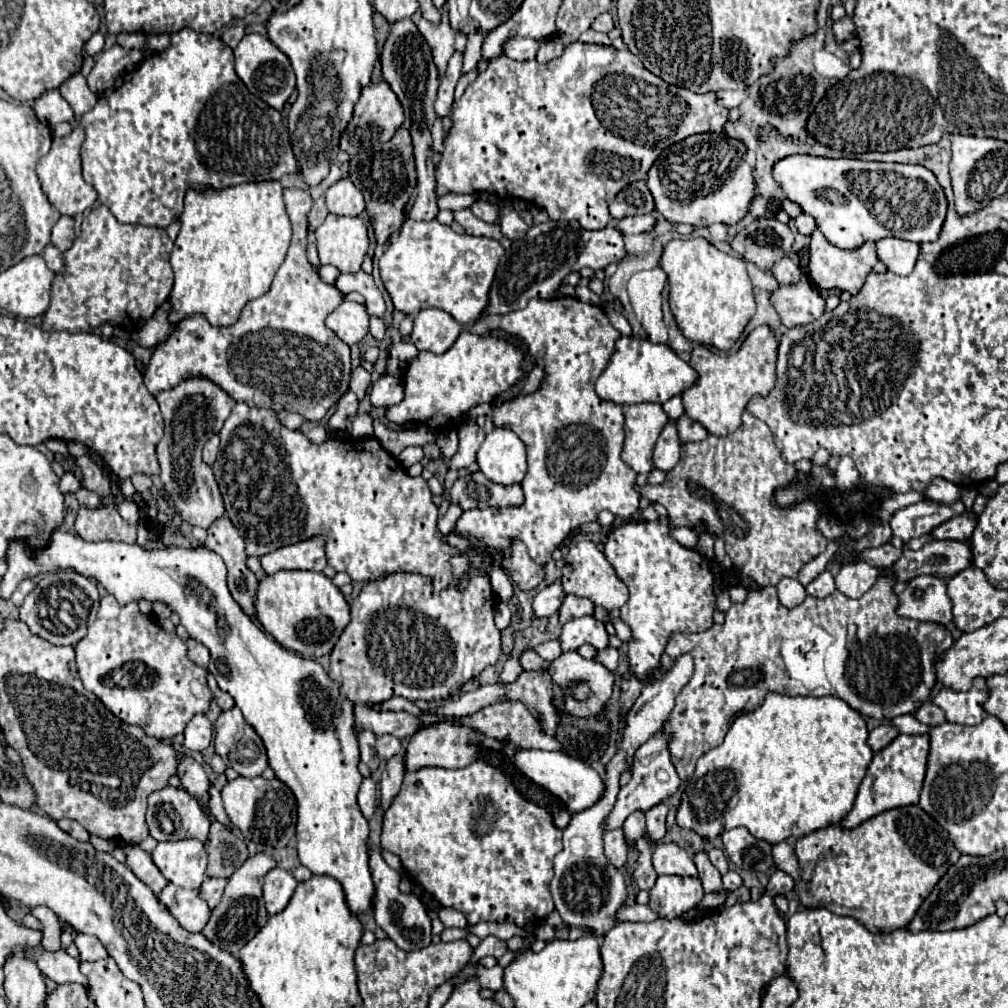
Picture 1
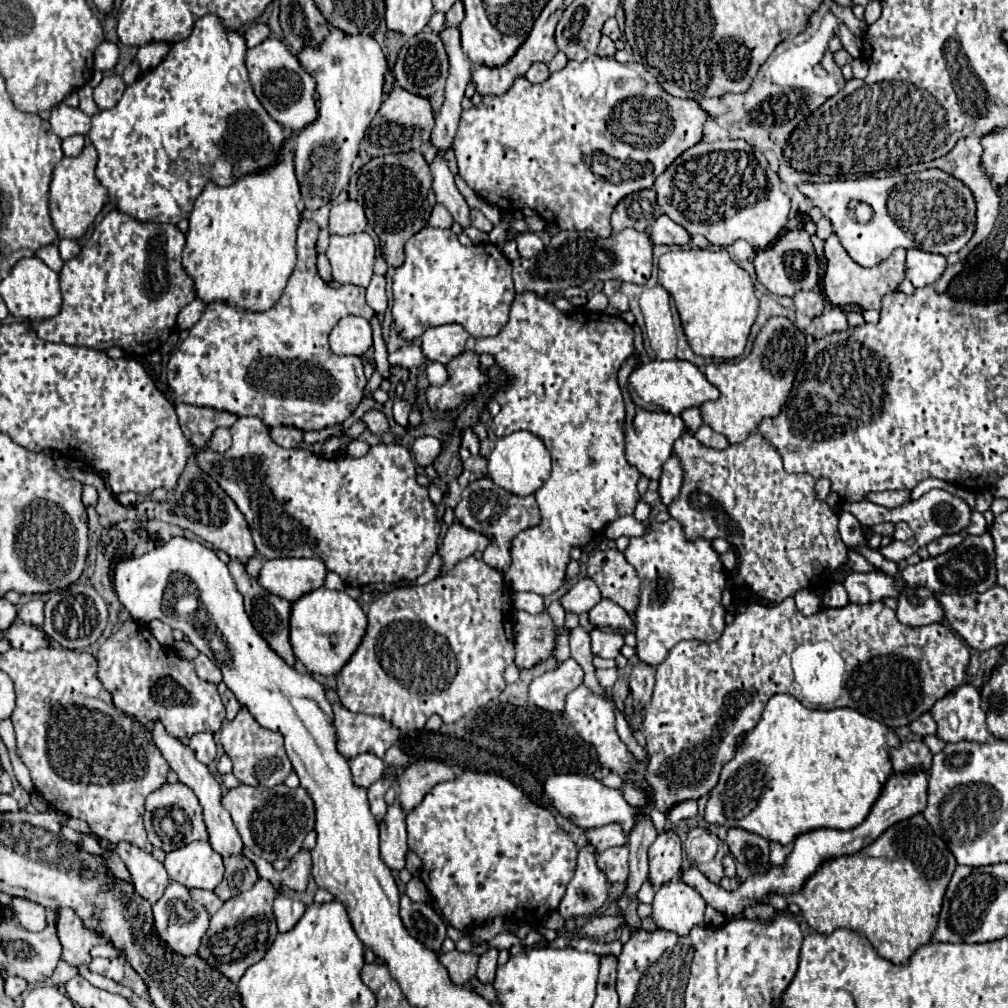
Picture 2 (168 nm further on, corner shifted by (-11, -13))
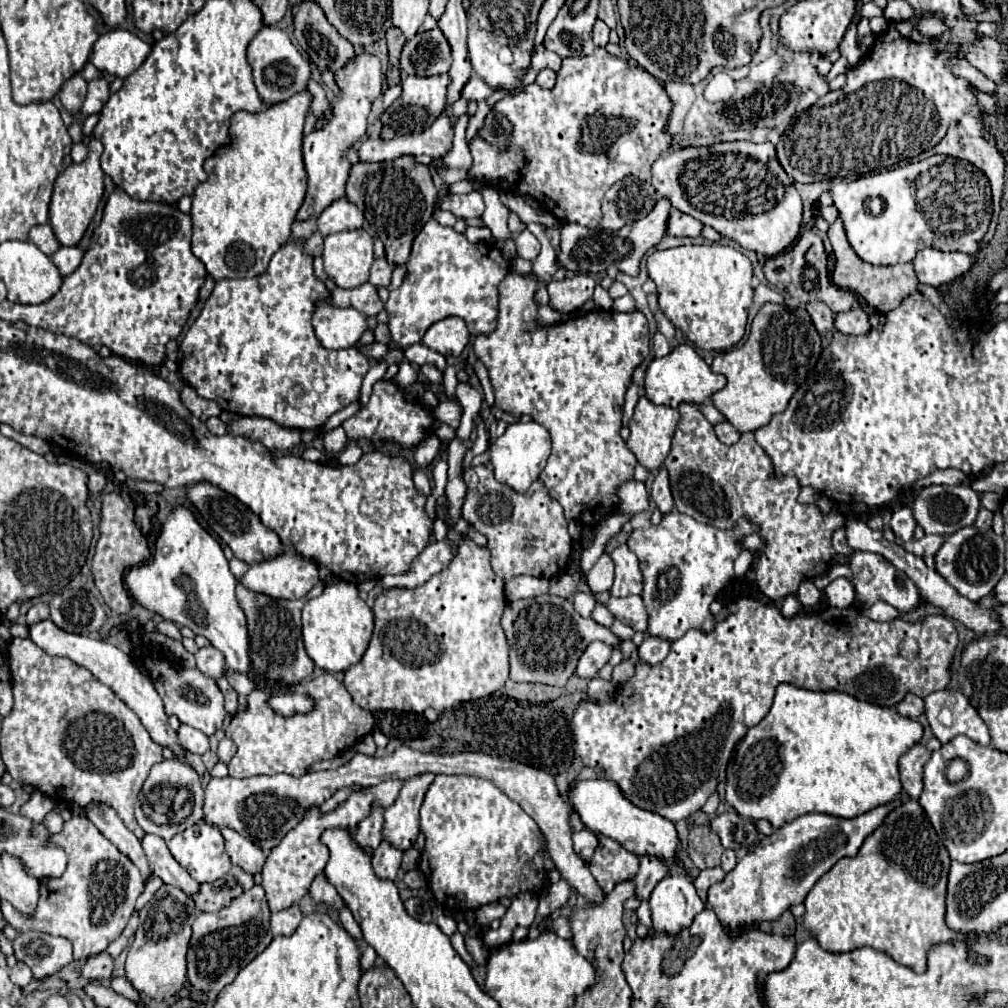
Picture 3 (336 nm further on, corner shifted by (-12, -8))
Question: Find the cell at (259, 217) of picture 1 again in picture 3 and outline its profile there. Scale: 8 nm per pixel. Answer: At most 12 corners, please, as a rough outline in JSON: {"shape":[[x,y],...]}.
{"shape":[[310,93],[232,117],[192,195],[208,275],[266,273],[306,193]]}

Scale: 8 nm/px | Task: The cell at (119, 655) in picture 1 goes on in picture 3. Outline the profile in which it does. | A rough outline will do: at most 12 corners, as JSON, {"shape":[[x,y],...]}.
{"shape":[[150,657],[166,713],[212,735],[226,715],[216,681]]}

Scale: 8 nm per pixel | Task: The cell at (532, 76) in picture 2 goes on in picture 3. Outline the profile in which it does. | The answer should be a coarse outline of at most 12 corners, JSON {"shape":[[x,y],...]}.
{"shape":[[542,69],[536,83],[544,89],[554,87],[556,73],[552,69]]}

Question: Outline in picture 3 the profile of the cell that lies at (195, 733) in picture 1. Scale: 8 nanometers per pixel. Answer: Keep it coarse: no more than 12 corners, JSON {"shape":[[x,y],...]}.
{"shape":[[188,725],[178,731],[186,751],[204,755],[210,749],[208,737]]}

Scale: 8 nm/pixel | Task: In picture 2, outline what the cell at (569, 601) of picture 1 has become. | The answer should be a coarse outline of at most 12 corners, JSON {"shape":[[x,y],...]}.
{"shape":[[607,598],[589,610],[593,626],[635,632],[635,618]]}

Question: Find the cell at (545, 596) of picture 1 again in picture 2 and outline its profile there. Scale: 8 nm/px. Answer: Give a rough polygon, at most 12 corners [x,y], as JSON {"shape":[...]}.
{"shape":[[581,578],[559,600],[583,614],[603,600],[595,580]]}

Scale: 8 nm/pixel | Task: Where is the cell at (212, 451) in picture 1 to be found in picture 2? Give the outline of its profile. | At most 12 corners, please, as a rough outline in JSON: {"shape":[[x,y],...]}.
{"shape":[[215,428],[209,446],[225,452],[231,446],[231,432]]}

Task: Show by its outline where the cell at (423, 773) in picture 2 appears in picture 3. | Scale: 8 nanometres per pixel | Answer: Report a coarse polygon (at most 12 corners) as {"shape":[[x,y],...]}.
{"shape":[[434,773],[408,779],[386,809],[384,839],[406,851]]}

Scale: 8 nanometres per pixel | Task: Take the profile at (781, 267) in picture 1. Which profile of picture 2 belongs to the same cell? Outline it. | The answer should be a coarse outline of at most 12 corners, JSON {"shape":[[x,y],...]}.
{"shape":[[797,292],[797,312],[811,320],[821,316],[825,296],[821,292]]}

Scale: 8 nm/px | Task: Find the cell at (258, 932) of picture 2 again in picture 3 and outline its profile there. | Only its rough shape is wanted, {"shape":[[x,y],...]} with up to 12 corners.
{"shape":[[262,885],[202,913],[194,989],[218,995],[274,939]]}

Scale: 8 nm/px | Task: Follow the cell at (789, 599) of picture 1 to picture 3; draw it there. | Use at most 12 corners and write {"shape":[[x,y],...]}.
{"shape":[[802,581],[796,597],[804,607],[820,601],[812,581]]}

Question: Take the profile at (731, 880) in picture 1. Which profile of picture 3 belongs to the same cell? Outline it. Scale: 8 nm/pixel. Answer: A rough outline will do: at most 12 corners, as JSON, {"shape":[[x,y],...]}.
{"shape":[[722,867],[704,869],[694,879],[698,895],[704,899],[712,883],[726,877]]}

